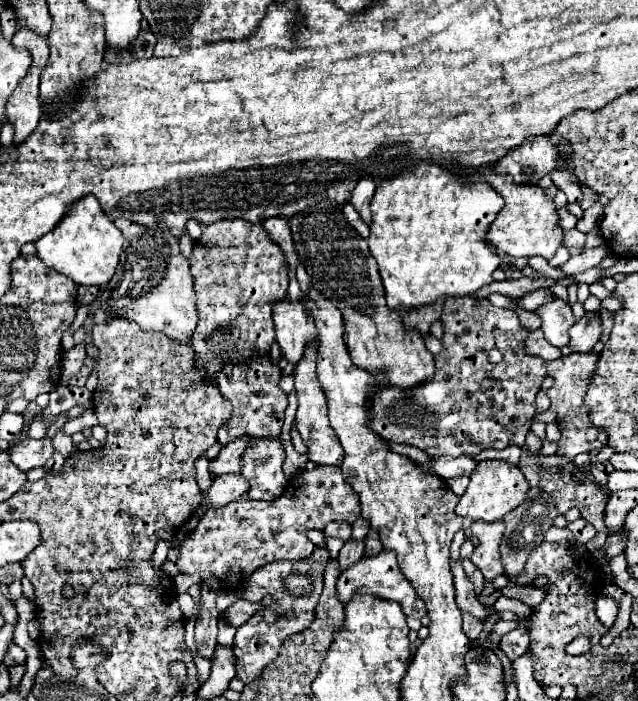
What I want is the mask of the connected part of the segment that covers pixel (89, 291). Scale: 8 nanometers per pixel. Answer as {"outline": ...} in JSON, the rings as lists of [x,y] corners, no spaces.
{"outline":[[[78,286],[78,306],[88,306],[98,296],[98,286]]]}

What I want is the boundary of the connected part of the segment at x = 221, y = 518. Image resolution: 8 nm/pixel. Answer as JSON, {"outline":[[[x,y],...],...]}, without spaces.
{"outline":[[[316,466],[314,470],[308,472],[308,484],[296,484],[296,486],[292,484],[292,492],[286,492],[272,502],[240,498],[220,510],[208,510],[208,514],[204,514],[200,518],[198,528],[182,540],[176,566],[182,574],[200,574],[202,580],[216,578],[220,582],[222,592],[238,594],[238,590],[242,588],[242,582],[260,566],[274,562],[274,560],[308,558],[316,546],[308,540],[306,532],[324,530],[324,526],[334,520],[344,520],[352,526],[358,516],[360,516],[360,502],[356,498],[356,492],[352,490],[352,486],[348,486],[348,482],[344,480],[340,468],[338,466]]]}

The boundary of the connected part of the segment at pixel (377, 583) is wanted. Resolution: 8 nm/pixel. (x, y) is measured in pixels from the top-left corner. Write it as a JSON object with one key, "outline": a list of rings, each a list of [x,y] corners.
{"outline":[[[382,550],[378,556],[362,558],[360,562],[356,562],[356,566],[350,566],[348,570],[344,570],[344,574],[340,574],[338,584],[336,584],[336,590],[338,590],[338,600],[342,604],[346,604],[348,600],[352,600],[356,594],[368,594],[368,596],[376,596],[376,598],[382,598],[382,600],[398,602],[402,606],[402,612],[406,616],[422,618],[426,614],[424,602],[418,596],[414,596],[414,588],[410,586],[410,582],[400,572],[394,552]]]}

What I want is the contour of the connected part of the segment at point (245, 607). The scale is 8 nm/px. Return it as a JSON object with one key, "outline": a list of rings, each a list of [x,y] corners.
{"outline":[[[266,596],[260,604],[254,604],[254,602],[248,602],[248,600],[244,600],[244,598],[240,598],[240,600],[236,600],[226,612],[224,612],[224,618],[232,624],[232,626],[242,626],[252,614],[256,614],[258,610],[262,610],[262,608],[268,608],[272,604],[272,598],[270,596]]]}

